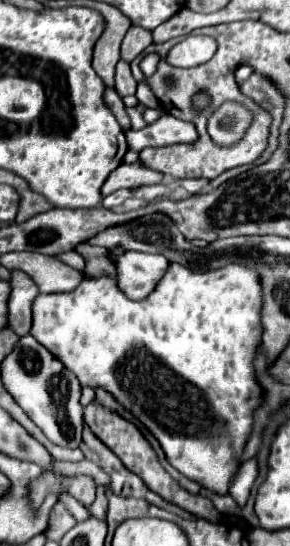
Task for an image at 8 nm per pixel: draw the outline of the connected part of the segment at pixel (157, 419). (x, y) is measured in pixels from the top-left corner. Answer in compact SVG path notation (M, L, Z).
M170 264L166 276L160 280L160 284L154 288L154 292L140 300L140 302L132 302L128 300L122 290L114 284L114 280L110 278L102 278L102 280L84 280L80 284L80 288L76 288L74 292L64 292L64 294L40 294L34 300L34 308L32 308L32 316L34 316L34 324L30 334L42 344L46 346L62 364L66 364L66 368L70 368L82 386L104 386L118 402L122 402L160 442L162 450L166 452L168 462L182 472L184 476L188 476L190 480L198 482L201 487L205 487L218 494L227 494L229 492L230 482L234 480L238 468L240 468L240 458L244 454L244 446L252 434L252 424L254 424L254 410L262 406L264 396L262 396L262 386L256 380L254 374L254 358L256 358L256 350L262 344L262 278L256 270L240 266L240 264L228 264L220 270L214 272L190 272L188 268L182 268L180 264Z

